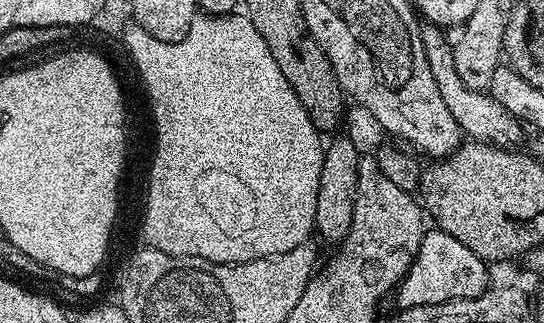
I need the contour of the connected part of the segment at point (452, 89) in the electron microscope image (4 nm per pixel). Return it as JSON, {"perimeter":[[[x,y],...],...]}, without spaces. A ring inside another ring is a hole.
{"perimeter":[[[424,23],[420,26],[420,34],[422,47],[426,51],[426,63],[430,63],[430,72],[434,74],[434,83],[438,83],[438,92],[446,102],[446,107],[450,107],[450,115],[454,115],[461,134],[474,141],[496,145],[500,149],[519,146],[518,143],[526,132],[525,126],[510,111],[506,111],[502,103],[495,101],[491,93],[485,90],[472,90],[462,83],[454,65],[453,46],[446,43],[445,30],[439,25]]]}

